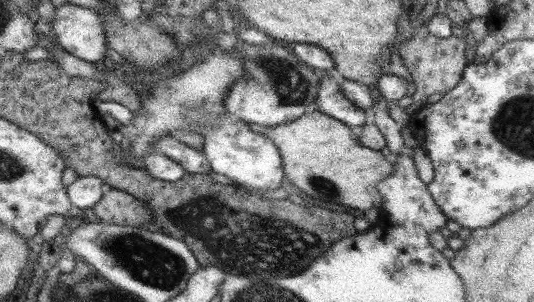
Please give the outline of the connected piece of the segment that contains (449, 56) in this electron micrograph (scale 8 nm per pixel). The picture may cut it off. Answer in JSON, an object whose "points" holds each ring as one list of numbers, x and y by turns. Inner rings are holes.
{"points":[[421,32,402,42,400,49,397,49,398,57,416,86,415,92,410,96,413,102,404,108,405,113,412,115,417,110,419,111,427,103,428,95,432,95,432,93,445,94,456,87,464,67,467,65,465,36,466,32,460,37,451,34,446,39,438,40,430,33]]}

